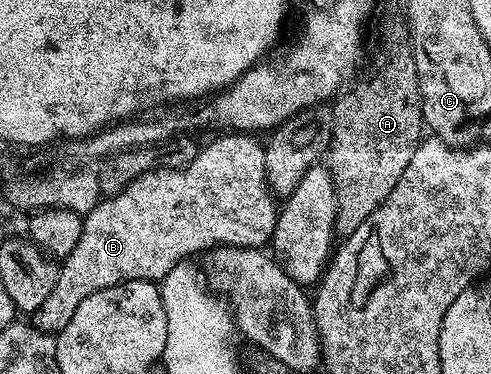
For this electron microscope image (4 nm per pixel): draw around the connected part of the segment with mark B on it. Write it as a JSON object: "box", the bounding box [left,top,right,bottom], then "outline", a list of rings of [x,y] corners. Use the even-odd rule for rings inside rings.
{"box":[31,131,279,335],"outline":[[[225,131],[217,136],[221,137],[207,142],[206,145],[202,144],[198,148],[195,159],[186,169],[154,169],[153,172],[135,179],[135,183],[131,183],[119,195],[104,198],[91,212],[84,214],[81,223],[81,238],[79,243],[75,245],[75,251],[71,255],[64,257],[60,262],[57,269],[55,287],[51,287],[51,295],[47,295],[47,299],[43,299],[43,307],[39,307],[31,315],[31,323],[36,329],[54,335],[61,333],[63,327],[67,327],[67,323],[71,323],[71,318],[75,316],[75,310],[79,308],[79,303],[83,303],[83,299],[87,299],[87,295],[91,295],[95,291],[103,291],[107,287],[119,284],[120,281],[152,281],[160,283],[169,274],[171,267],[182,264],[186,259],[193,259],[196,253],[201,253],[204,249],[212,251],[223,245],[239,247],[240,249],[261,249],[272,242],[279,205],[275,200],[273,190],[269,186],[264,144],[260,140],[257,142],[258,138],[248,133]]]}

